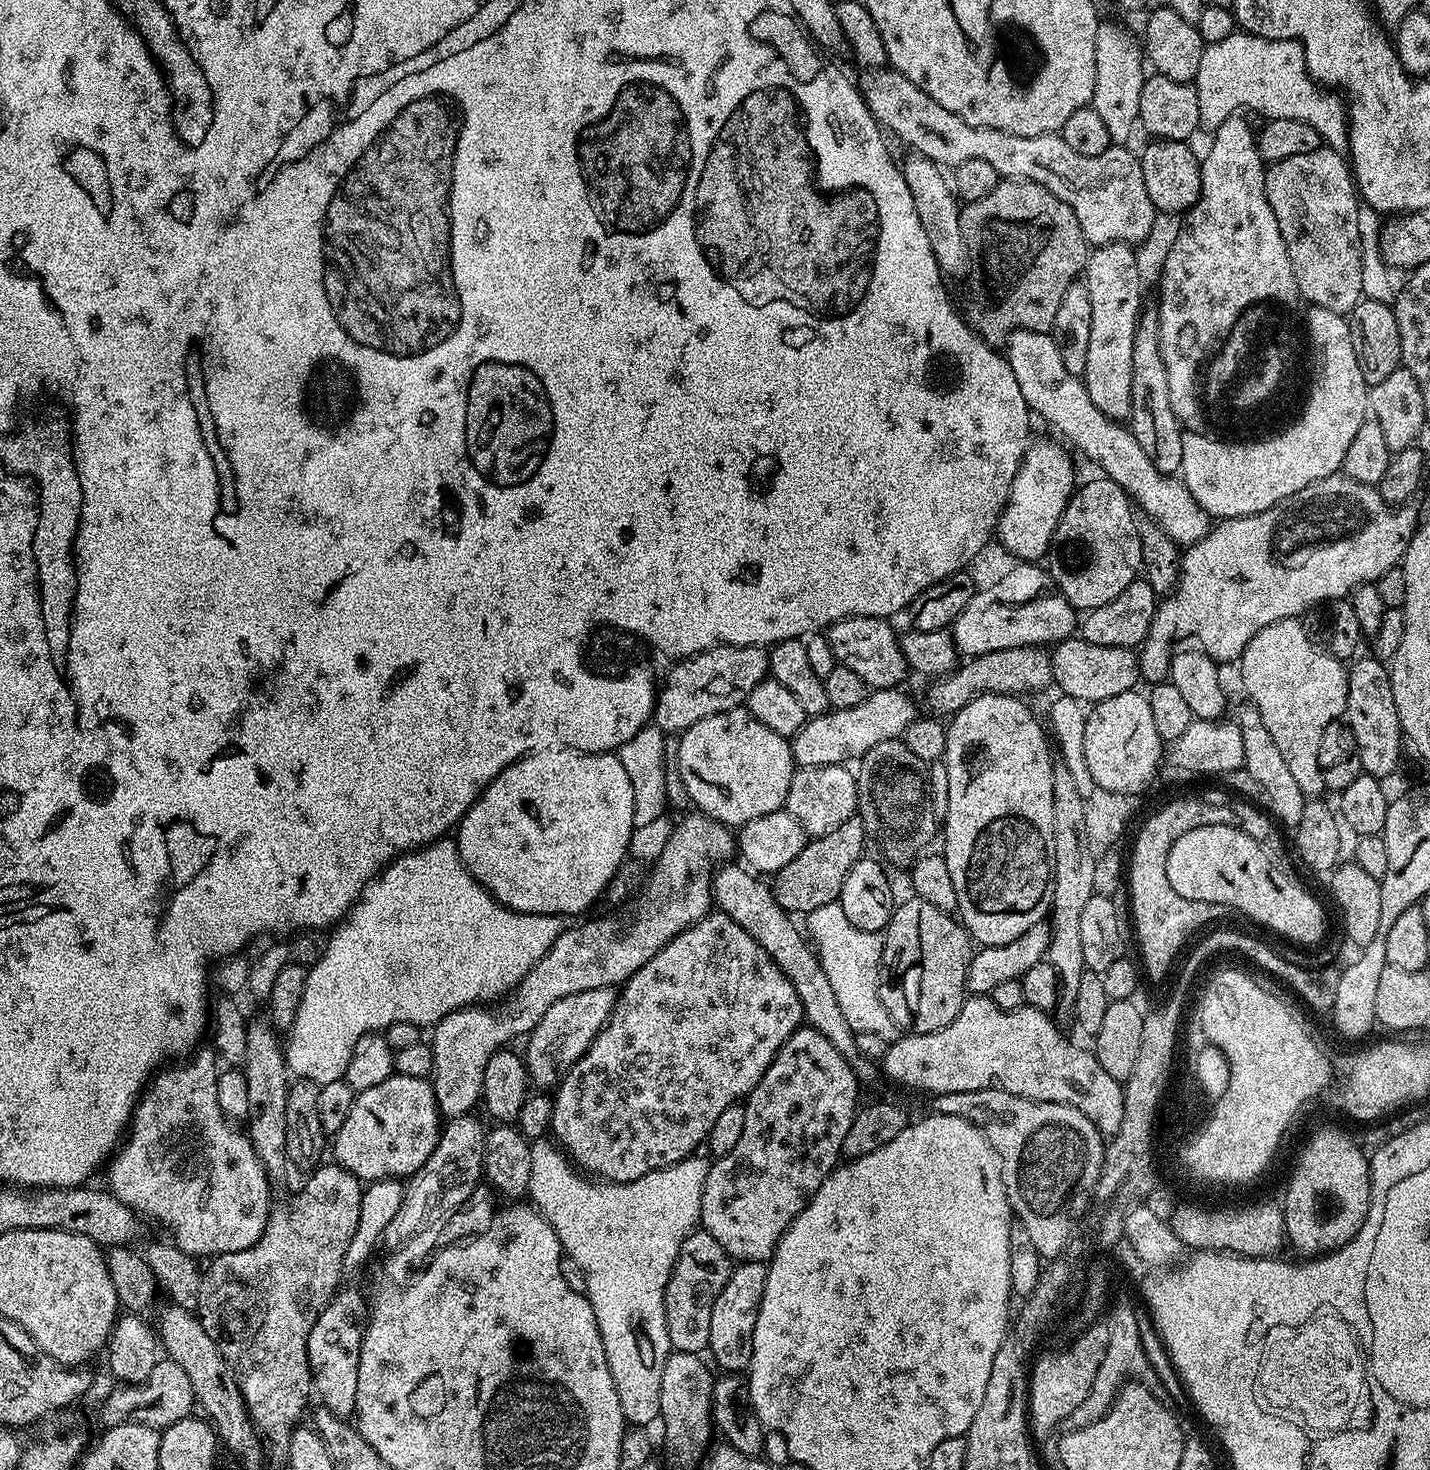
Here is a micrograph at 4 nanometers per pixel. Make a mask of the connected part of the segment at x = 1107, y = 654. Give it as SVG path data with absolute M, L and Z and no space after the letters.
M1079 638L1061 640L1051 649L1052 684L1060 687L1063 695L1071 700L1098 704L1123 692L1131 692L1141 679L1138 656L1133 649L1122 646L1094 646Z

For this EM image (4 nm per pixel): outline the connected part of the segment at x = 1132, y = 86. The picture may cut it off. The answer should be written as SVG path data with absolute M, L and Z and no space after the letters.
M1101 22L1098 26L1098 34L1094 38L1094 58L1096 59L1096 81L1090 107L1096 111L1098 118L1102 118L1102 126L1108 137L1111 138L1113 145L1127 145L1132 131L1137 131L1138 128L1140 119L1138 102L1142 98L1142 86L1146 79L1146 60L1142 55L1141 45L1138 43L1137 37L1135 40L1126 29L1119 28L1116 24Z

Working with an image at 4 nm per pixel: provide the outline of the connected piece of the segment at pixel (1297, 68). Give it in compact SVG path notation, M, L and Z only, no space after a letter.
M1243 30L1235 31L1213 44L1211 41L1202 54L1202 62L1198 62L1194 87L1198 94L1201 125L1215 130L1219 124L1226 122L1226 118L1244 110L1240 108L1249 108L1268 120L1306 122L1306 126L1314 129L1327 147L1341 154L1347 153L1348 114L1345 101L1312 79L1304 61L1303 44L1298 40L1267 40Z

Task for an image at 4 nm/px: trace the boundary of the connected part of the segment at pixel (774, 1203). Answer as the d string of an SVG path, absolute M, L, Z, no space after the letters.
M811 1026L797 1028L796 1033L778 1050L778 1054L770 1062L766 1074L762 1074L762 1078L752 1087L752 1091L746 1097L746 1103L744 1104L746 1123L739 1142L734 1146L734 1150L730 1150L730 1154L711 1161L706 1174L706 1186L702 1190L699 1227L703 1231L714 1234L718 1246L722 1246L722 1250L728 1253L733 1261L771 1261L777 1246L780 1245L780 1240L786 1234L788 1227L794 1222L794 1218L798 1218L798 1214L811 1200L812 1195L822 1186L822 1182L831 1174L832 1169L837 1167L842 1156L842 1142L846 1142L846 1133L850 1130L850 1122L854 1122L858 1111L856 1099L860 1096L860 1088L862 1088L861 1081L857 1080L856 1071L853 1070L846 1057L838 1054L838 1050L834 1050L834 1042L830 1042L830 1038L818 1034L818 1030L814 1030Z

